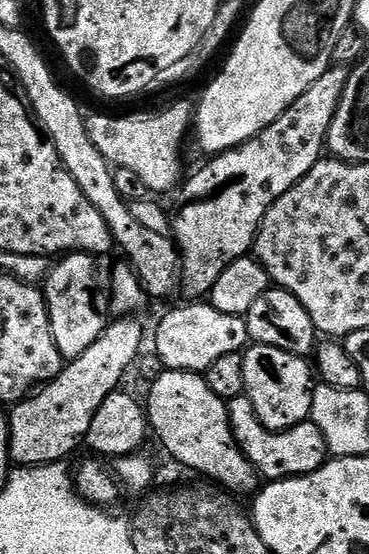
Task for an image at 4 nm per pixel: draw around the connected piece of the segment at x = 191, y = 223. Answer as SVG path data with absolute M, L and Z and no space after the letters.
M330 66L327 71L303 95L295 98L295 102L271 126L267 126L258 136L251 138L230 152L223 152L212 157L210 164L205 164L193 177L183 184L185 196L189 201L171 216L171 236L177 245L181 258L179 284L185 287L186 297L205 298L210 290L219 282L219 274L227 270L231 262L240 256L250 255L254 247L257 231L261 228L267 210L287 190L291 190L305 175L323 159L327 148L331 122L335 118L335 110L339 110L339 102L343 98L343 90L347 86L350 69L345 66Z

